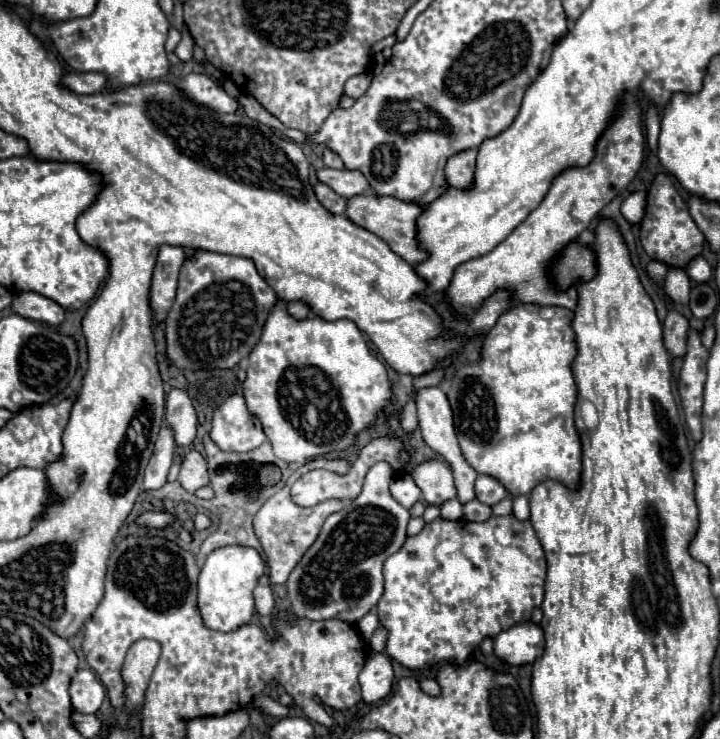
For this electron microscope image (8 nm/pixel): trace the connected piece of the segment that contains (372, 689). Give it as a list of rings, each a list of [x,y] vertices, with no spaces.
[[[387,655],[369,657],[363,671],[359,673],[359,683],[363,689],[365,703],[383,701],[393,687],[393,667]]]

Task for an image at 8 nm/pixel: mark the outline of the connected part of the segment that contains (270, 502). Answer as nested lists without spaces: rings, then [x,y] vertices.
[[[319,457],[319,459],[313,459],[309,463],[305,463],[303,467],[299,467],[287,481],[287,485],[275,493],[271,499],[267,499],[267,503],[257,511],[255,515],[255,533],[263,545],[263,551],[267,555],[267,563],[269,563],[269,577],[271,577],[271,583],[285,583],[291,569],[299,563],[299,559],[303,557],[303,553],[313,545],[313,541],[317,539],[321,527],[323,527],[323,521],[335,513],[335,511],[341,511],[343,509],[343,501],[339,499],[327,499],[315,507],[301,507],[297,503],[293,503],[291,495],[289,495],[289,489],[293,485],[293,481],[297,481],[301,475],[305,475],[307,471],[311,469],[327,469],[327,471],[333,471],[333,473],[347,473],[349,471],[349,463],[345,459],[325,459],[325,457]]]

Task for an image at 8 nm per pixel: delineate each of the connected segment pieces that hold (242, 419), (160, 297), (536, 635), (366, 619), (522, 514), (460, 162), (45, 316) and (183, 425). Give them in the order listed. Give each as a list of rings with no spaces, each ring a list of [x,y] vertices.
[[[231,395],[215,409],[209,435],[223,451],[251,451],[267,441],[259,419],[247,411],[241,395]]]
[[[163,245],[159,249],[157,265],[153,271],[153,283],[151,283],[151,309],[155,321],[163,321],[175,301],[177,275],[183,261],[185,261],[183,247]]]
[[[521,623],[499,633],[493,647],[495,655],[507,665],[529,665],[543,655],[543,631],[539,625]]]
[[[369,612],[356,625],[361,633],[361,637],[363,637],[365,641],[368,641],[375,630],[380,626],[380,621],[376,613]]]
[[[515,495],[513,499],[513,515],[519,519],[527,519],[529,517],[529,501],[525,495]]]
[[[465,149],[463,153],[455,153],[455,157],[447,159],[445,177],[451,187],[465,189],[471,185],[473,171],[475,171],[475,155],[477,149]]]
[[[25,291],[25,293],[15,293],[13,295],[13,303],[11,309],[27,319],[39,321],[39,323],[47,323],[47,325],[59,325],[65,317],[65,311],[59,303],[33,293],[33,291]]]
[[[171,389],[167,395],[167,413],[165,413],[167,425],[175,431],[177,443],[187,443],[185,435],[197,433],[197,415],[191,403],[191,397],[185,389]]]

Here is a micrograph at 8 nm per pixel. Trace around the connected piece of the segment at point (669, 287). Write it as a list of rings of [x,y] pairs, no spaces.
[[[669,269],[665,277],[665,293],[679,305],[689,303],[691,281],[683,269]]]

